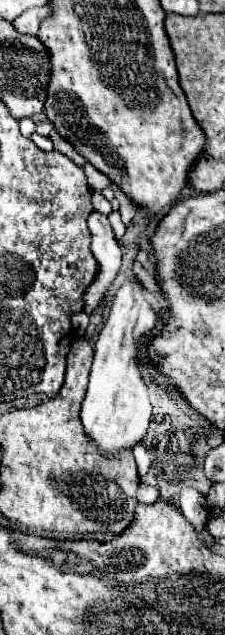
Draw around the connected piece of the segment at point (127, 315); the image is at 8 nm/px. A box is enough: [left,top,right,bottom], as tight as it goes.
[80,280,156,456]

